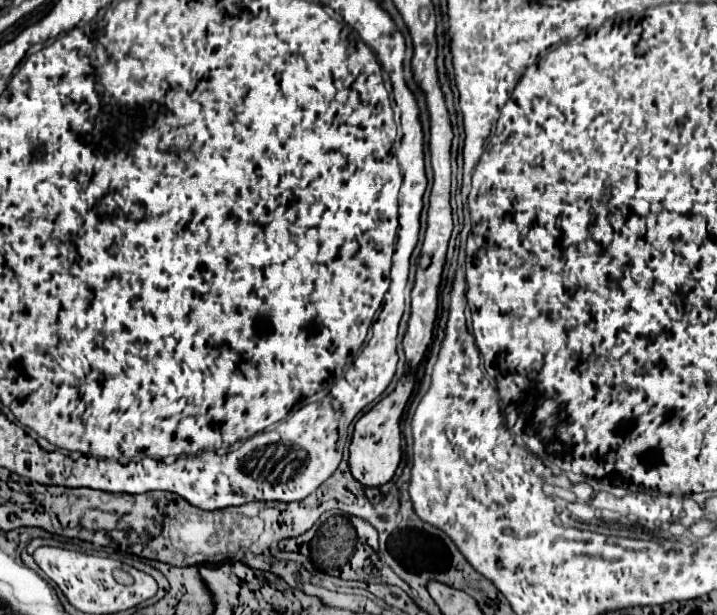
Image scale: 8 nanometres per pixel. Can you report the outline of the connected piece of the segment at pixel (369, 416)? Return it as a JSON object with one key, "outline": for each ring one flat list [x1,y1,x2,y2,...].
{"outline":[[401,378,397,388,355,424,353,440,349,446,349,468,355,480,359,480,363,486,381,486,395,476,395,470,401,464,401,416,414,386,412,379]]}

